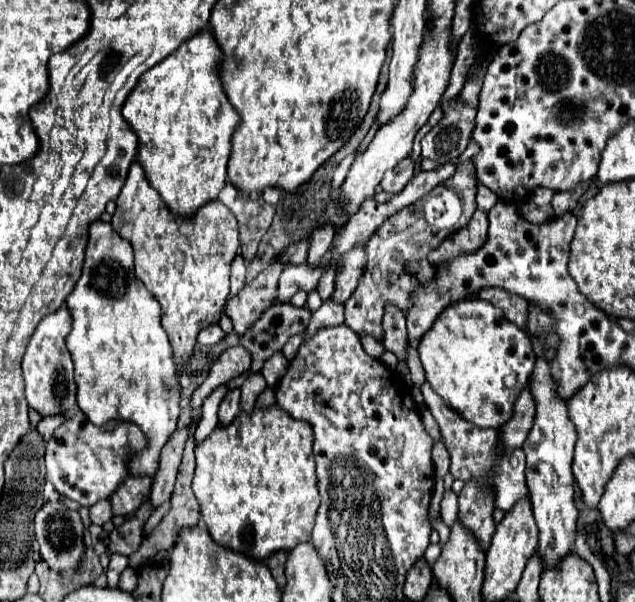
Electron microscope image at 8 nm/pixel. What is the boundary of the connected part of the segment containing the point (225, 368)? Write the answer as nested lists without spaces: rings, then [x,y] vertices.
[[[233,346],[233,348],[227,348],[213,364],[207,380],[193,392],[193,398],[191,398],[191,406],[193,410],[199,410],[203,400],[221,384],[229,382],[231,378],[239,376],[241,372],[249,370],[251,366],[251,354],[247,354],[247,350],[243,346]]]

